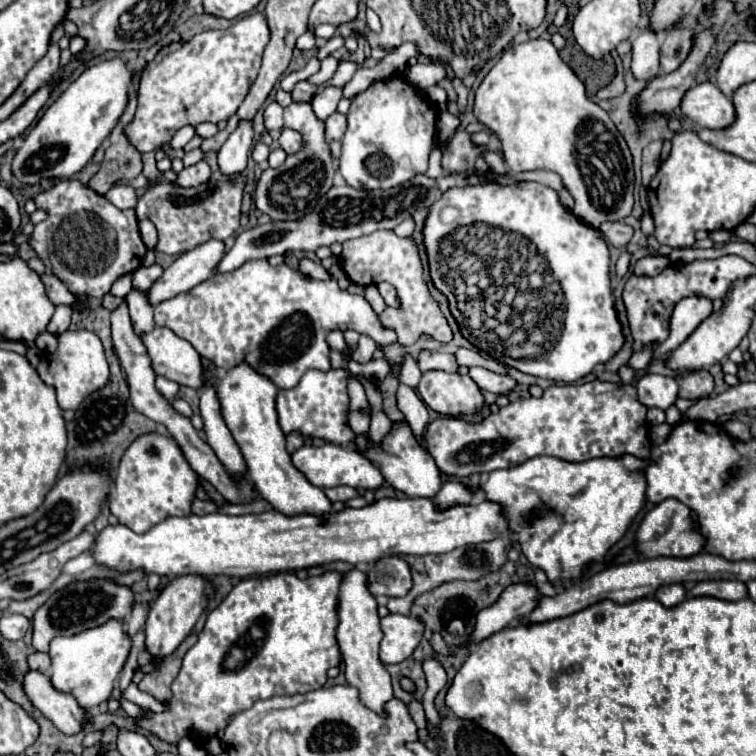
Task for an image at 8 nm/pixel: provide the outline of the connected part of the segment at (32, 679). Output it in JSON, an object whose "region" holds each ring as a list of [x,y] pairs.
{"region":[[[34,669],[28,671],[28,673],[24,675],[24,679],[22,679],[22,689],[24,689],[26,697],[30,699],[30,703],[32,703],[34,707],[38,707],[38,709],[42,711],[42,715],[48,717],[62,733],[78,733],[78,731],[82,729],[82,725],[84,725],[84,721],[86,721],[86,711],[78,707],[78,703],[76,703],[76,699],[74,699],[72,695],[54,689],[52,683],[50,683],[50,679],[48,679],[44,673],[34,671]]]}

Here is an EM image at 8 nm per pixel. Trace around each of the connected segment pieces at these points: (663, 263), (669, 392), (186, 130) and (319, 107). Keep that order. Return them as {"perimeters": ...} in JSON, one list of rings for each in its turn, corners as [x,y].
{"perimeters":[[[[646,255],[636,261],[632,271],[634,275],[658,275],[668,265],[670,265],[670,259],[664,255]]],[[[648,373],[638,379],[636,391],[638,391],[638,401],[642,401],[642,405],[666,411],[670,405],[674,405],[678,397],[678,381],[674,377]]],[[[182,127],[170,141],[170,149],[182,149],[194,137],[194,127]]],[[[328,85],[324,91],[320,91],[314,99],[312,99],[312,107],[318,119],[328,119],[328,115],[332,115],[338,107],[338,101],[342,99],[342,87],[334,87]]]]}

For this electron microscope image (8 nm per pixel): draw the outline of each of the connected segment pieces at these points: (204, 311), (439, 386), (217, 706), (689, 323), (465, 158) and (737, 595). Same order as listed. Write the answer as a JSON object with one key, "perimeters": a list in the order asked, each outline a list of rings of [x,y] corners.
{"perimeters":[[[[266,259],[246,261],[246,265],[230,273],[212,275],[194,289],[158,303],[154,309],[154,321],[156,325],[168,327],[178,333],[178,337],[190,341],[190,345],[194,345],[200,355],[214,361],[222,371],[248,361],[258,373],[272,379],[278,389],[292,389],[308,369],[330,369],[331,349],[326,342],[326,335],[334,329],[354,329],[358,333],[366,333],[368,337],[374,337],[374,343],[380,347],[398,341],[396,333],[380,323],[364,295],[350,295],[348,291],[338,289],[336,279],[316,281],[302,277],[288,265],[272,267]]],[[[426,371],[418,385],[420,399],[444,417],[470,415],[484,405],[484,397],[478,385],[468,375]]],[[[324,571],[322,575],[308,579],[298,579],[294,573],[276,573],[240,581],[208,615],[196,645],[184,655],[180,673],[172,683],[174,695],[166,703],[168,711],[150,713],[138,721],[138,725],[168,743],[176,743],[186,735],[196,741],[196,745],[202,745],[202,735],[224,729],[232,715],[250,709],[250,705],[260,699],[320,689],[328,679],[326,671],[340,663],[340,651],[336,643],[338,585],[342,585],[342,573],[338,571]]],[[[686,297],[676,303],[670,319],[670,337],[660,345],[658,353],[674,351],[694,329],[712,313],[712,301],[704,297]]],[[[456,131],[442,153],[442,169],[450,175],[472,171],[474,161],[483,156],[484,151],[487,150],[489,150],[488,146],[477,146],[472,143],[466,131]]],[[[700,581],[692,589],[688,589],[688,597],[700,597],[700,595],[724,601],[738,601],[744,599],[748,593],[742,581]]]]}

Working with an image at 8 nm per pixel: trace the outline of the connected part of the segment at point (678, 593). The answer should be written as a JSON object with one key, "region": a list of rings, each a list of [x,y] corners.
{"region":[[[674,583],[674,585],[666,585],[666,587],[660,587],[654,597],[664,605],[664,607],[674,607],[678,603],[682,603],[686,599],[686,589],[680,585],[680,583]]]}

